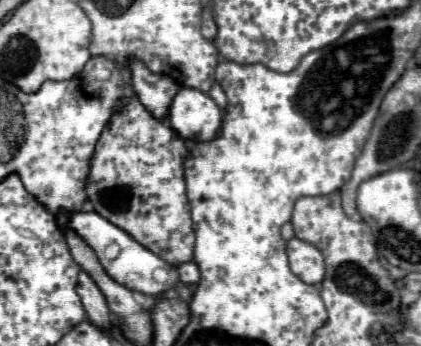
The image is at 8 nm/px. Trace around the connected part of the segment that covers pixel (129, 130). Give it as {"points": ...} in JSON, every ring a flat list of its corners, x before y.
{"points":[[133,96,129,106,115,114,111,124,103,130,87,182,89,202,95,212,171,266,193,260,195,232,183,176,187,156,189,146,185,140,165,122,155,120]]}

